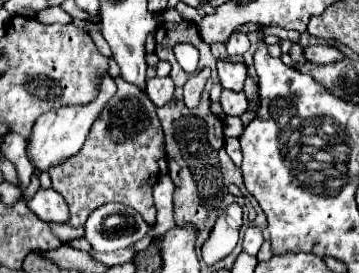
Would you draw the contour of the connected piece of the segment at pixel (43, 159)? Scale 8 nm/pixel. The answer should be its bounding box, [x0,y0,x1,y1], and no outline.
[27,74,115,170]

